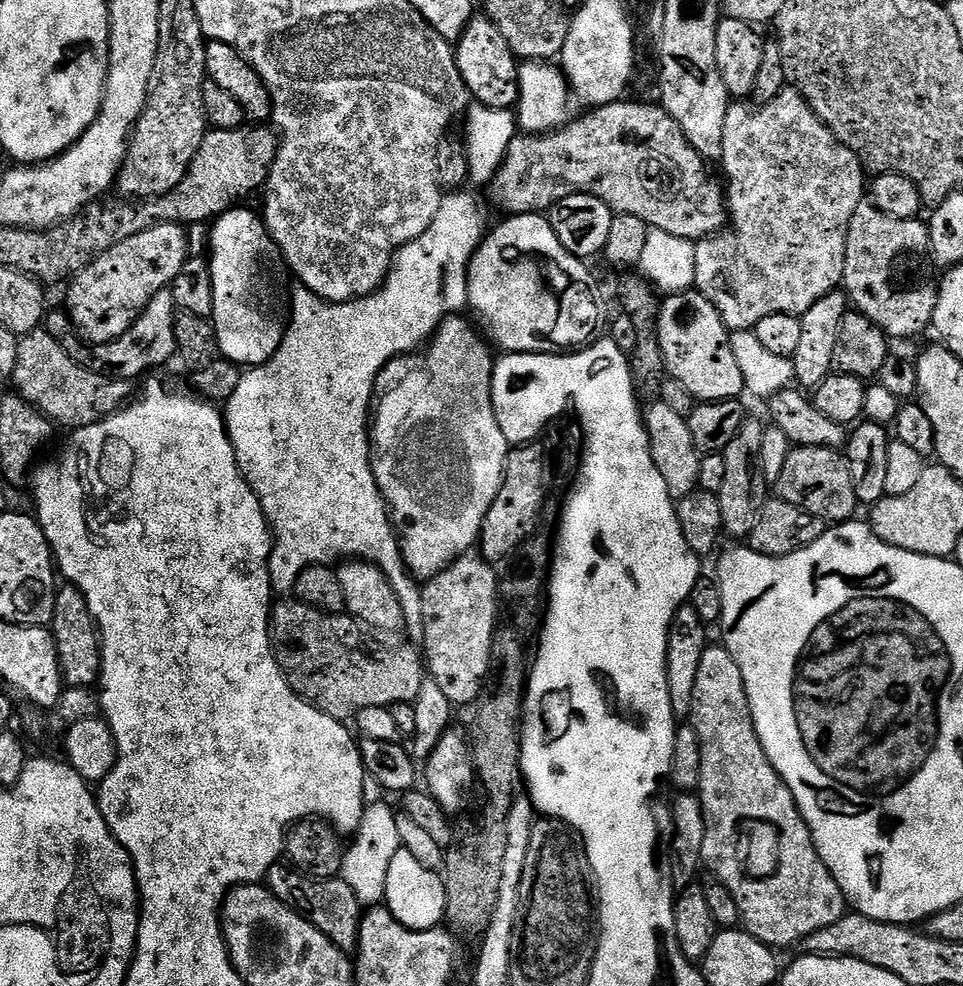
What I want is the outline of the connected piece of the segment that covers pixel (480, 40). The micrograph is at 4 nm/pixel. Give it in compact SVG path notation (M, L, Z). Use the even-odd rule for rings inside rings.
M486 14L473 15L471 22L466 26L462 38L455 45L456 65L466 82L471 99L486 107L515 109L520 99L520 70L516 56L510 50L506 38L502 38L502 33L498 31L498 26L490 22Z

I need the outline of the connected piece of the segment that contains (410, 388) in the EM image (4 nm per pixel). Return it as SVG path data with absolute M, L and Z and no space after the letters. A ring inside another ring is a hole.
M460 314L445 316L426 350L394 357L376 379L374 415L370 420L372 473L392 518L404 564L420 582L434 578L450 562L477 547L482 522L502 484L510 451L494 414L494 355L484 345L485 337L480 337L464 318Z

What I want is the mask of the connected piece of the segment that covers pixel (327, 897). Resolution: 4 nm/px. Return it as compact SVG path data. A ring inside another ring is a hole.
M277 862L268 871L266 877L266 887L279 898L286 906L290 906L298 912L302 918L306 918L334 946L338 946L344 952L355 953L356 946L360 942L360 918L362 915L362 905L359 898L350 890L350 886L342 878L335 880L311 880L309 876Z

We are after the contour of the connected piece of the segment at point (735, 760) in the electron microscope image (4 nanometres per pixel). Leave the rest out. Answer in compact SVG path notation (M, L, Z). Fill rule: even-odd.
M709 646L702 654L701 665L698 666L698 676L694 681L694 698L692 702L692 714L690 717L691 727L695 728L698 738L700 739L700 749L702 750L702 778L700 779L700 787L698 795L700 797L700 805L704 811L706 818L706 839L702 842L702 864L711 875L717 876L726 886L726 890L730 890L730 894L734 894L734 902L738 906L742 917L743 931L750 933L754 938L758 938L762 943L768 945L773 950L781 950L780 948L788 948L791 944L799 945L810 934L814 934L818 930L826 930L826 926L834 926L834 922L838 922L846 914L846 901L842 890L838 886L838 882L832 877L832 871L822 862L822 858L816 849L816 843L812 841L812 835L808 829L808 823L802 818L802 814L798 810L798 806L792 797L792 791L786 786L786 782L774 770L774 766L770 762L770 758L766 758L766 750L762 746L762 742L756 733L754 726L754 718L750 710L750 702L746 694L746 682L742 682L742 670L738 670L738 662L734 662L734 658L730 658L730 654L722 646ZM744 819L748 821L771 821L775 824L780 832L779 857L778 866L774 870L774 874L764 872L760 874L757 880L751 880L750 877L744 876L745 853L738 847L736 843L741 843L741 833L736 833L736 820Z

